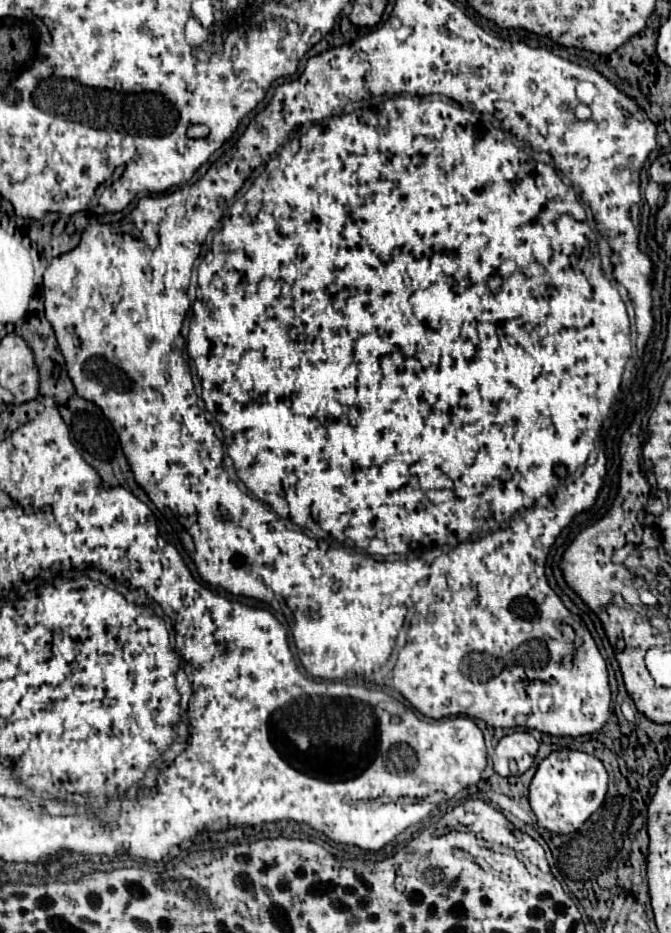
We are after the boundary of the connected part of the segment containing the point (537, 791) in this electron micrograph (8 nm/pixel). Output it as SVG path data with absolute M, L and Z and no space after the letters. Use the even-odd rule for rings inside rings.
M582 751L550 753L536 769L530 783L530 805L542 829L564 835L576 831L604 801L608 789L608 773L600 759Z

